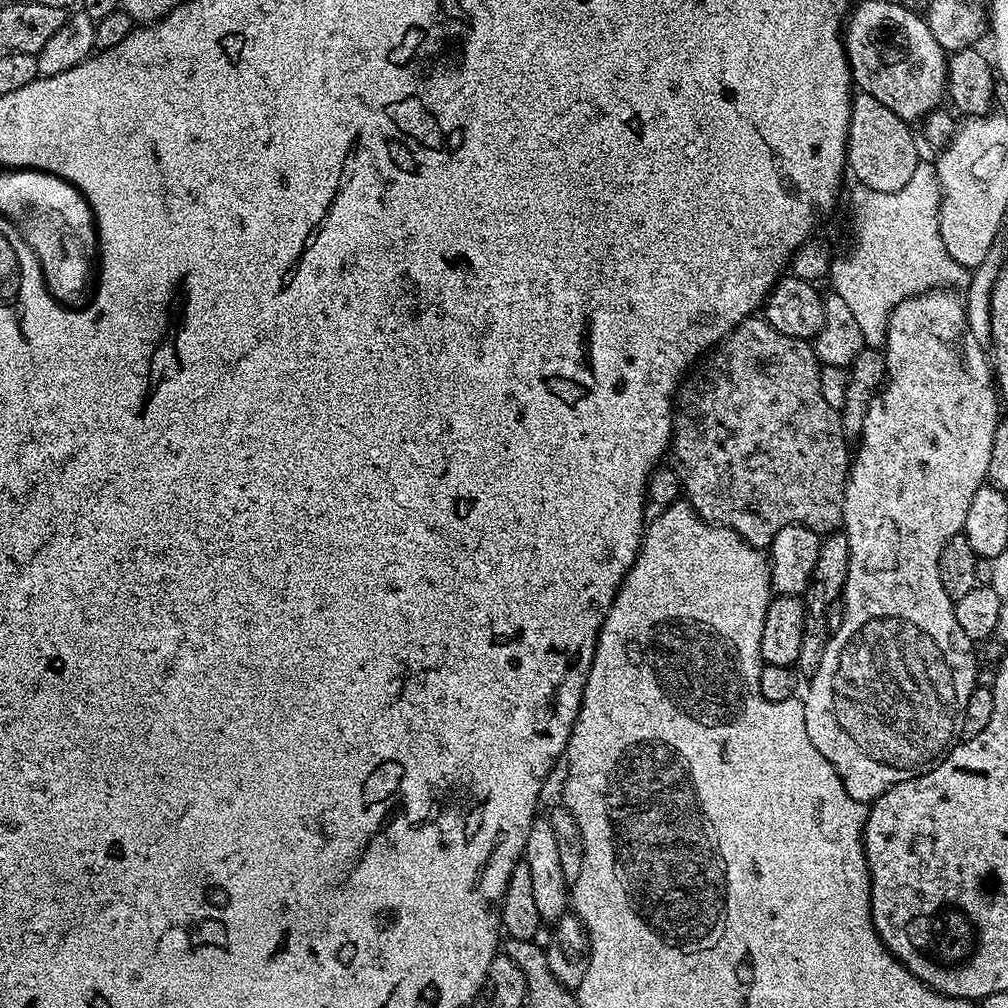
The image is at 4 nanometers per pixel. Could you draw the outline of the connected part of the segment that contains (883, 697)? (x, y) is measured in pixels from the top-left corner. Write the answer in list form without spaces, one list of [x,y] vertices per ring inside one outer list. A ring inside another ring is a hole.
[[[952,290],[924,292],[921,296],[911,296],[909,300],[903,300],[892,311],[888,323],[888,339],[882,349],[888,374],[884,387],[872,399],[872,405],[866,414],[866,422],[858,437],[860,445],[857,448],[855,445],[848,469],[848,484],[844,487],[842,531],[850,542],[850,570],[844,583],[842,626],[838,626],[838,630],[829,635],[828,645],[822,654],[822,663],[807,681],[808,693],[803,693],[802,696],[806,710],[806,734],[810,734],[810,742],[814,742],[818,754],[822,754],[822,758],[826,758],[830,766],[834,766],[850,798],[865,802],[877,800],[898,782],[906,782],[934,770],[934,766],[941,764],[951,754],[961,739],[960,727],[966,714],[966,702],[970,702],[970,694],[978,686],[978,663],[976,664],[976,652],[972,649],[975,648],[974,641],[966,634],[966,630],[962,630],[962,626],[958,626],[955,603],[948,597],[946,590],[942,590],[942,578],[938,578],[938,558],[942,558],[942,546],[946,546],[950,538],[963,533],[970,502],[974,502],[974,494],[985,487],[990,450],[994,446],[994,430],[997,422],[1002,419],[1002,412],[989,353],[985,345],[980,344],[971,334],[965,301],[954,293]]]

